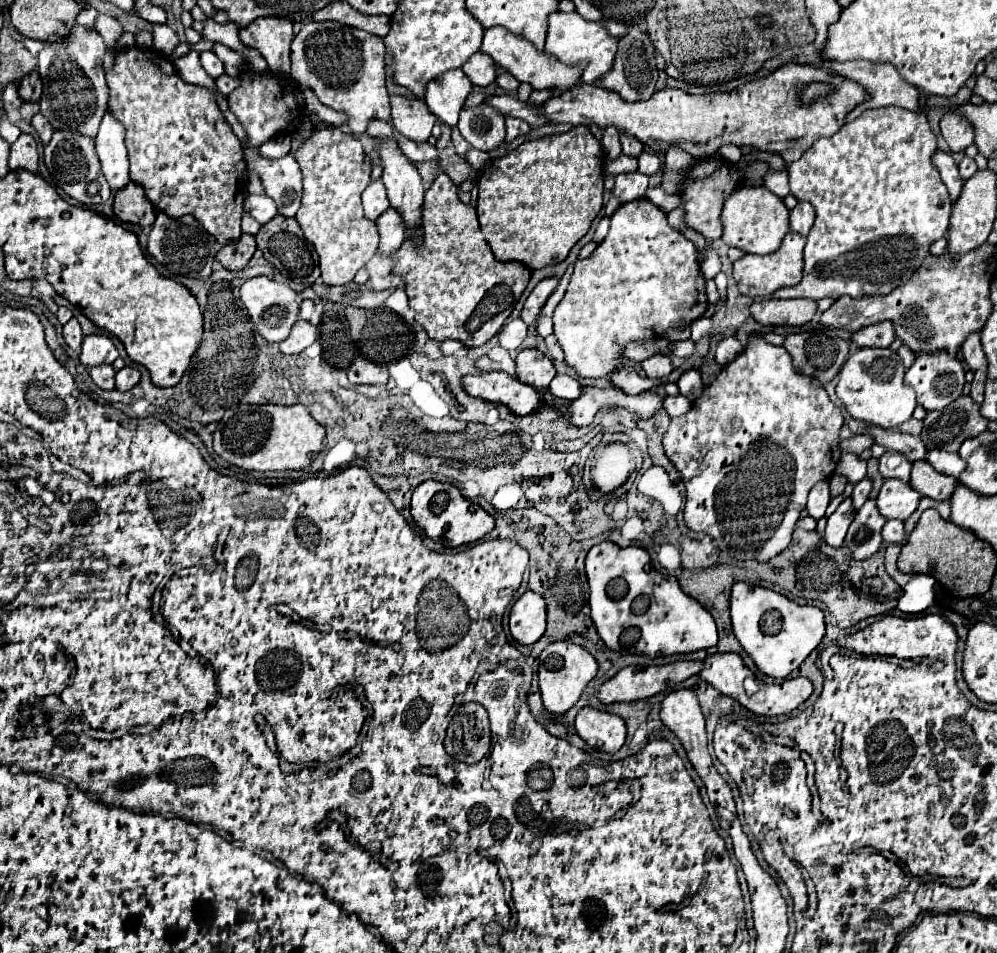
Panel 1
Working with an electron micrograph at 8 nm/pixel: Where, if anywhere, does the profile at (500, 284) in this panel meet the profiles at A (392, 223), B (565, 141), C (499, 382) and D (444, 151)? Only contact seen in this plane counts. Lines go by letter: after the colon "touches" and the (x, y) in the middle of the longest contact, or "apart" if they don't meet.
A: touches (399, 247)
B: touches (491, 249)
C: apart
D: touches (450, 177)

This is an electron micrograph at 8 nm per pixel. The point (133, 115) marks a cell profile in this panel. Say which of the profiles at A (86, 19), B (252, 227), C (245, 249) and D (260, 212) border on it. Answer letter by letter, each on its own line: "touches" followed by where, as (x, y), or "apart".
A: apart
B: touches (240, 222)
C: touches (232, 242)
D: touches (244, 200)

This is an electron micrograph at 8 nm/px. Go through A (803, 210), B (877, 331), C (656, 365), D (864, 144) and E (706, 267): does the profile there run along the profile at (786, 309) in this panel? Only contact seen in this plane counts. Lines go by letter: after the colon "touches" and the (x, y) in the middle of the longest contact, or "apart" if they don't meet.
A: apart
B: apart
C: apart
D: touches (795, 298)
E: apart

